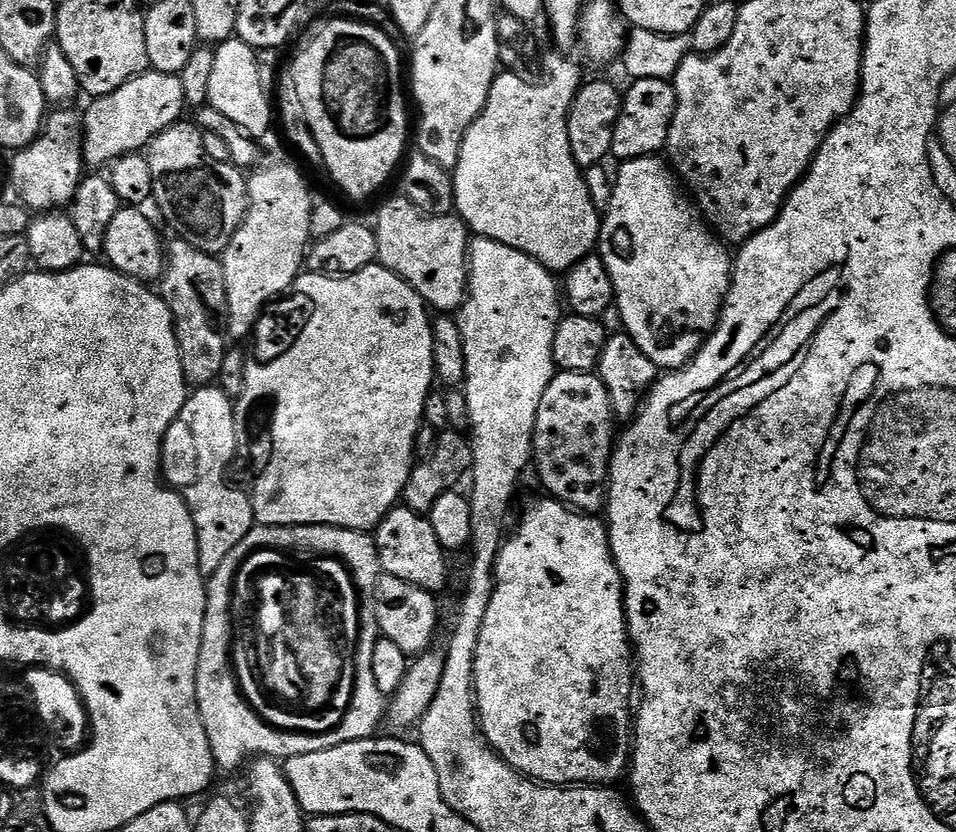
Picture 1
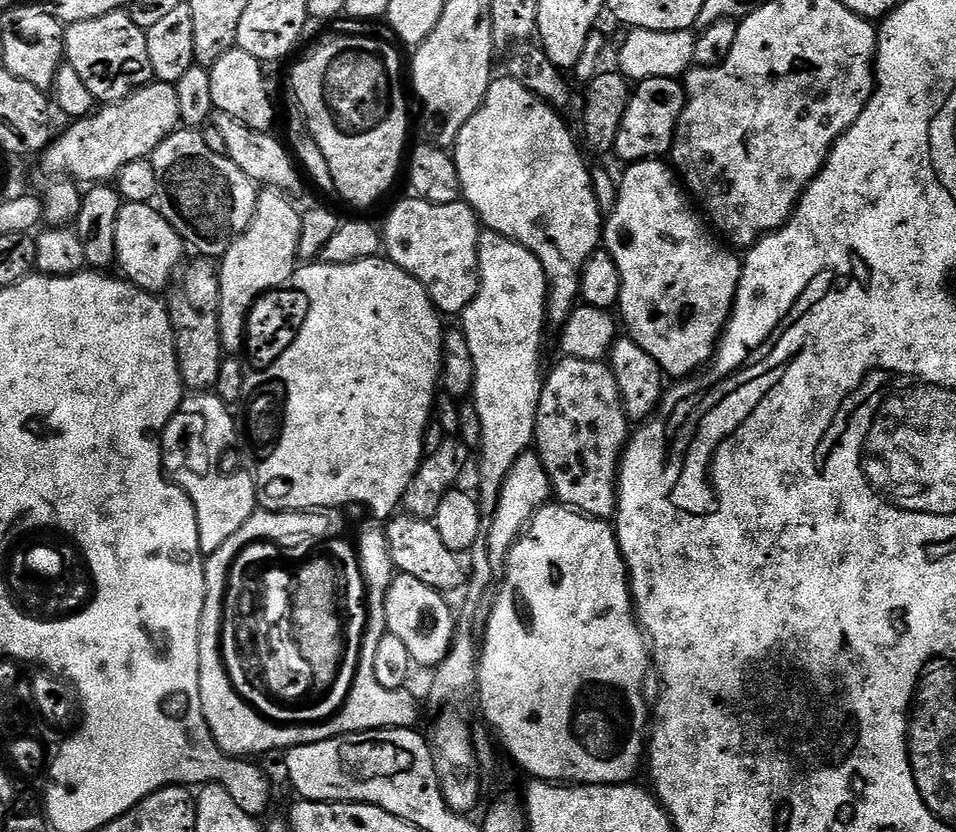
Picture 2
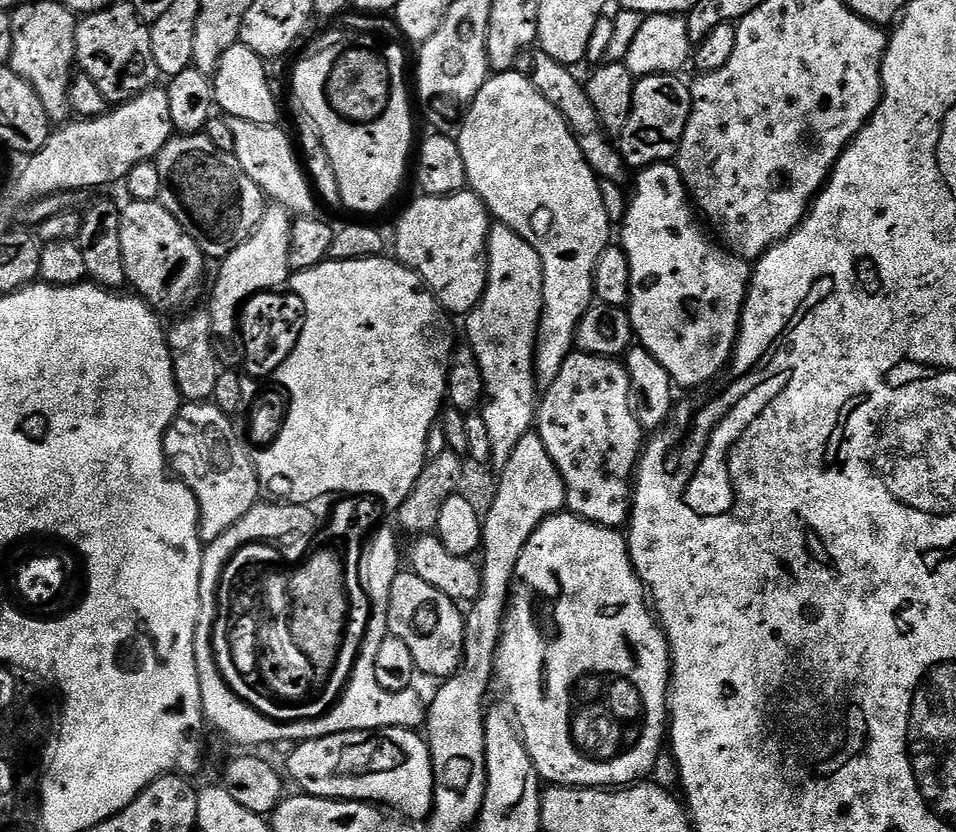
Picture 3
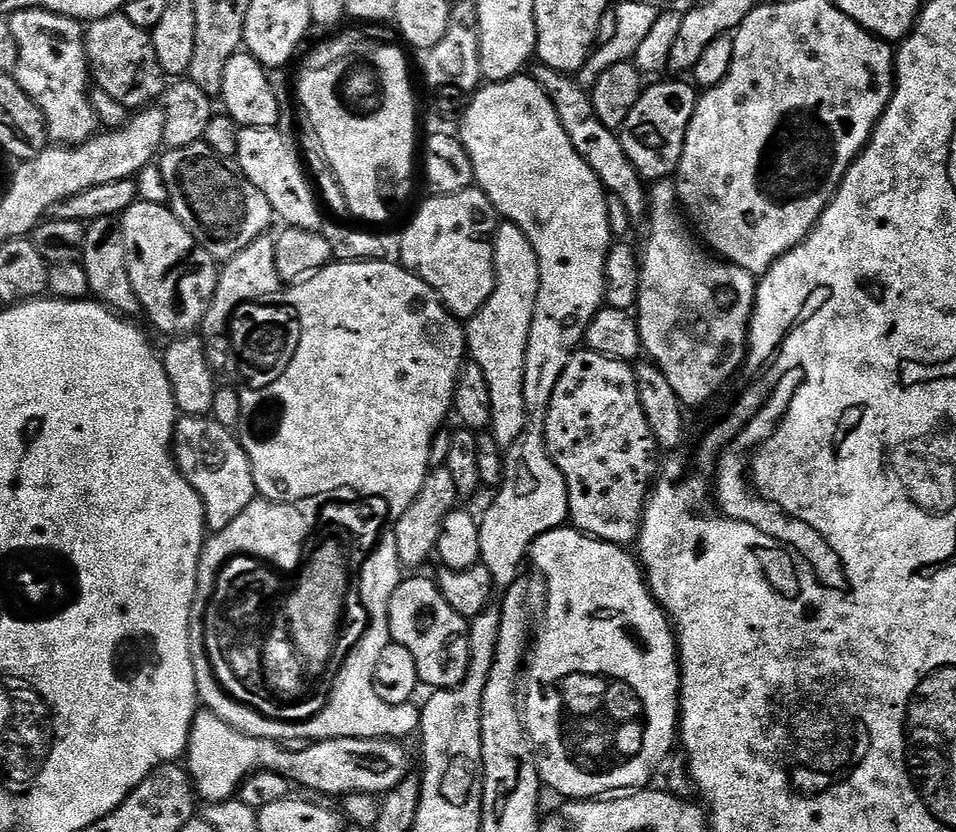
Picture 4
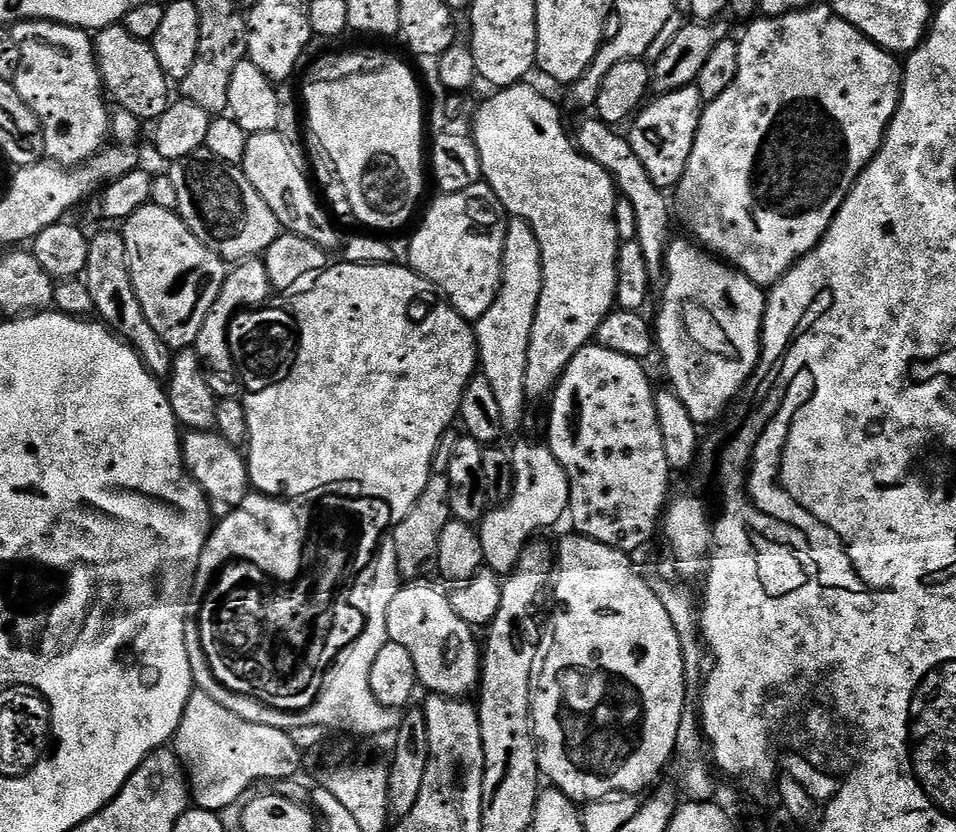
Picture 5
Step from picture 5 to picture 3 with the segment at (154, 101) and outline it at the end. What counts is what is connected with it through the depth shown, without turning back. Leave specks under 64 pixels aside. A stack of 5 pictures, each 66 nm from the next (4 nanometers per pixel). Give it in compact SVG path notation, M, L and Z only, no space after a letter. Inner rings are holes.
M130 2L124 4L109 3L99 12L89 12L76 25L76 64L83 75L89 76L104 95L105 100L113 105L124 104L142 94L147 88L157 87L161 79L158 62L154 62L154 46L152 30L149 25L138 18L134 6Z

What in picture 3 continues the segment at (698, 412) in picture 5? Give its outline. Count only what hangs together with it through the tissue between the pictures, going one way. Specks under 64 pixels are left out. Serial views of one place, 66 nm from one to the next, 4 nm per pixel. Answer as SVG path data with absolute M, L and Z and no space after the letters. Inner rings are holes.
M675 163L651 164L649 168L639 169L635 176L636 185L632 188L632 201L629 202L628 209L624 212L624 221L621 224L619 221L618 224L618 244L619 247L624 249L624 254L630 264L630 298L626 305L626 311L629 318L632 319L632 331L639 347L650 350L650 354L654 354L654 358L658 358L658 362L662 362L662 366L666 366L673 385L680 387L681 384L682 387L688 388L684 390L696 390L709 382L715 381L727 369L732 359L732 352L736 348L736 340L740 336L740 316L744 313L744 300L748 297L750 264L749 261L733 256L727 248L719 243L713 242L711 244L704 237L703 230L696 225L698 216L690 203L689 190L684 184L684 179L680 177L680 172L677 170Z

